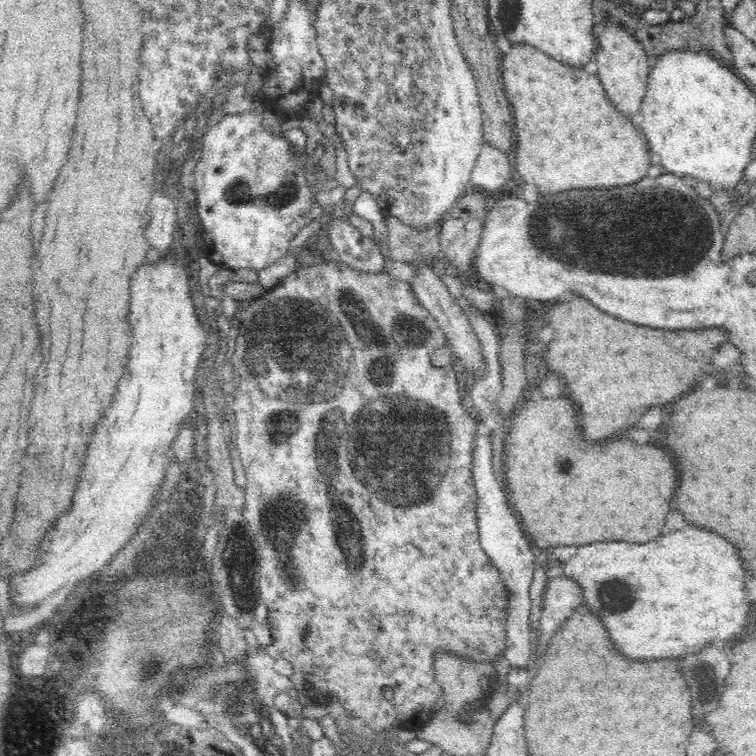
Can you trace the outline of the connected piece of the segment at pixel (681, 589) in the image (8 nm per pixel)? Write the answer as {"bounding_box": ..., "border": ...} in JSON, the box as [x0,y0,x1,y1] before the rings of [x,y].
{"bounding_box":[558,526,750,660],"border":[[[684,526],[682,530],[674,530],[646,544],[608,541],[580,546],[558,573],[580,585],[582,603],[600,618],[600,622],[604,622],[616,650],[632,660],[678,658],[692,654],[712,640],[732,640],[742,634],[746,622],[750,622],[750,600],[744,592],[746,570],[742,568],[736,548],[718,534],[696,526]]]}

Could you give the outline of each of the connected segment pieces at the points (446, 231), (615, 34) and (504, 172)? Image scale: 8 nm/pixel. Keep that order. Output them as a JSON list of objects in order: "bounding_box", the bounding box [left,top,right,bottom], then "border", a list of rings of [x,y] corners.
[{"bounding_box":[439,191,488,283],"border":[[[468,191],[466,196],[464,198],[461,197],[457,205],[439,223],[439,246],[442,252],[442,258],[446,258],[454,268],[458,269],[458,278],[462,283],[471,282],[476,278],[472,267],[472,258],[475,258],[476,250],[480,244],[480,236],[484,228],[485,218],[488,214],[486,204],[487,201],[484,199],[484,194],[479,191]]]},{"bounding_box":[593,17,652,118],"border":[[[609,17],[608,22],[594,26],[593,30],[598,43],[594,59],[598,65],[597,74],[602,82],[602,87],[606,90],[606,94],[616,110],[620,110],[629,118],[636,118],[640,114],[650,70],[652,71],[652,66],[648,66],[649,57],[641,42],[638,42],[632,34],[620,26],[615,18]]]},{"bounding_box":[471,141,512,195],"border":[[[488,141],[481,143],[482,150],[471,172],[471,184],[483,186],[488,192],[500,195],[506,181],[512,179],[508,154]]]}]

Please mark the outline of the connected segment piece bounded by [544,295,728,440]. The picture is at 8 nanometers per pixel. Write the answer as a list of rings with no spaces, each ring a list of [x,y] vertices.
[[[566,296],[556,304],[558,306],[553,306],[550,312],[544,314],[546,324],[554,328],[554,340],[545,349],[545,352],[548,350],[546,364],[552,372],[564,378],[564,386],[570,390],[570,400],[578,406],[576,414],[582,416],[580,428],[584,432],[584,440],[612,438],[616,432],[632,428],[650,406],[668,404],[670,400],[682,396],[694,382],[694,378],[702,372],[702,368],[709,370],[709,366],[706,366],[708,360],[728,338],[728,331],[724,328],[666,332],[634,326],[630,322],[622,322],[618,318],[612,318],[610,314],[600,312],[583,296]]]

